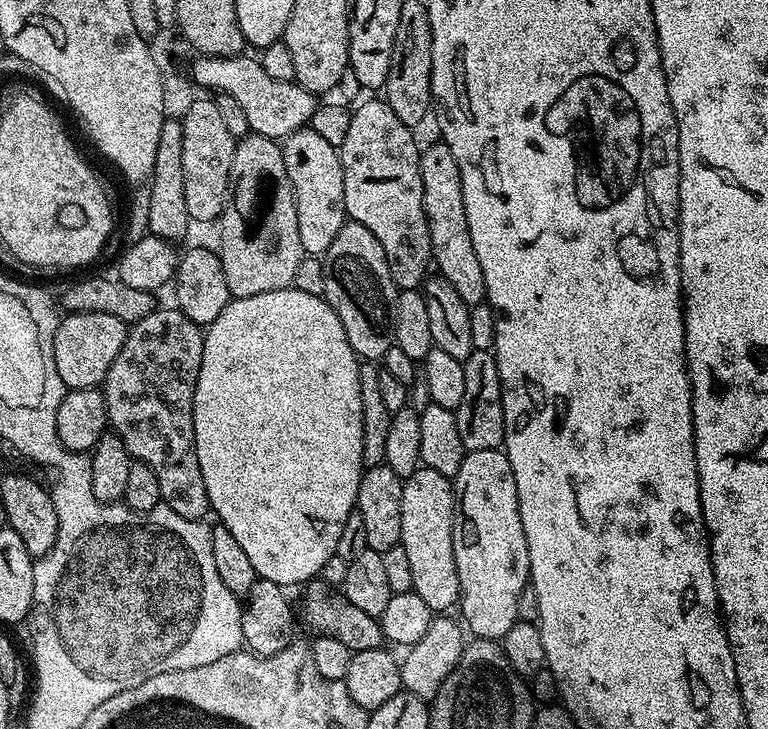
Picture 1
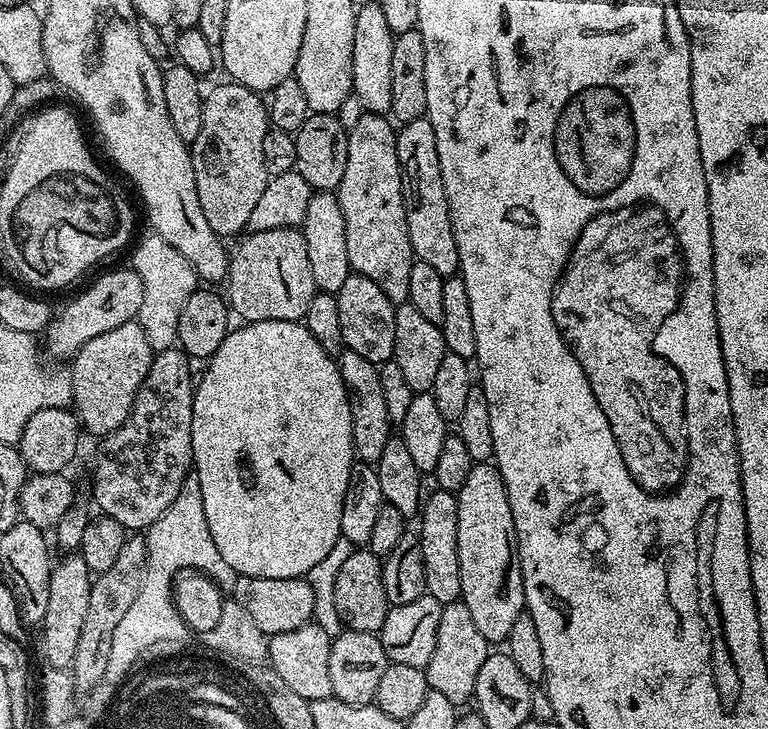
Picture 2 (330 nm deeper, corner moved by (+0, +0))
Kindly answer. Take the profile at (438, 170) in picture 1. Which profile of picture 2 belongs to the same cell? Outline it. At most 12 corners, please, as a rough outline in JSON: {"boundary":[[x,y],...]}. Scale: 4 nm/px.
{"boundary":[[400,124],[396,149],[415,259],[460,271],[434,126]]}

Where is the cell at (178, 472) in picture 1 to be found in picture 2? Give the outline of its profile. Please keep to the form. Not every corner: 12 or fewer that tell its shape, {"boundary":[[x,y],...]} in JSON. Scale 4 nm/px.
{"boundary":[[164,346],[92,496],[146,530],[193,471],[193,361]]}

